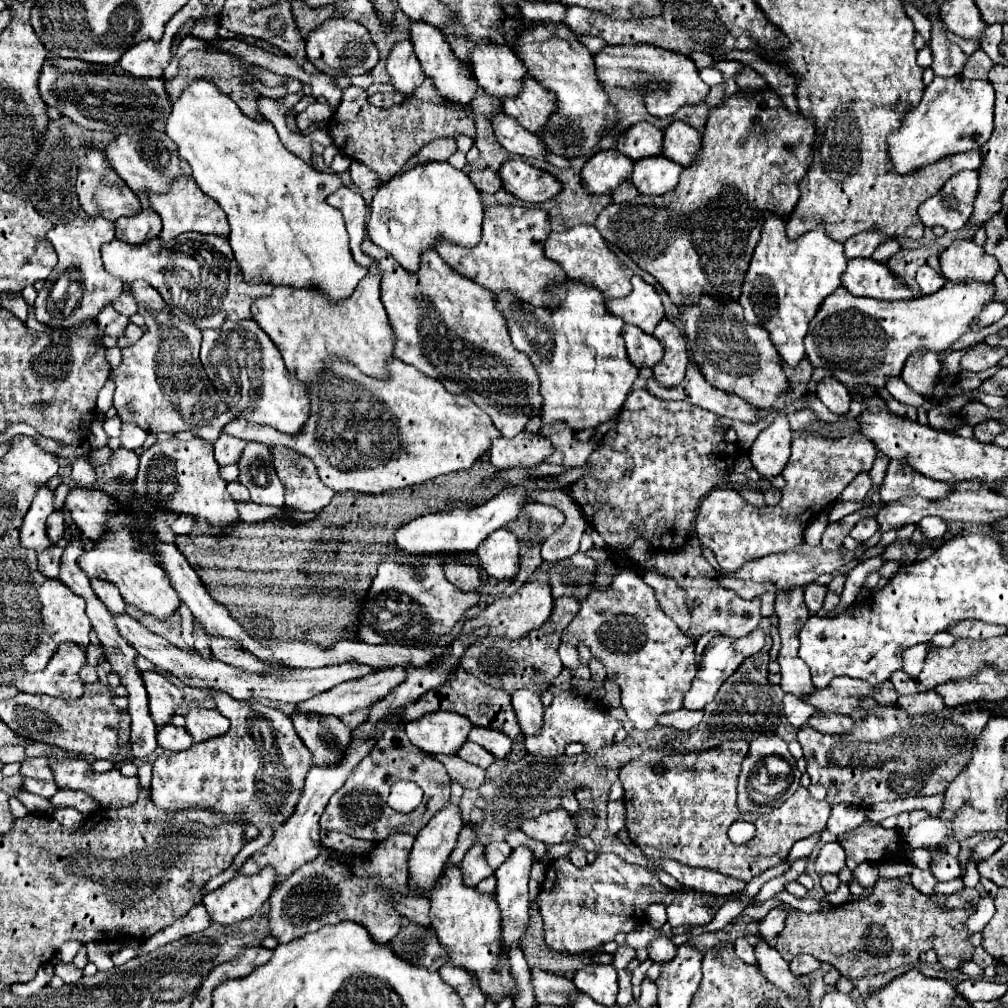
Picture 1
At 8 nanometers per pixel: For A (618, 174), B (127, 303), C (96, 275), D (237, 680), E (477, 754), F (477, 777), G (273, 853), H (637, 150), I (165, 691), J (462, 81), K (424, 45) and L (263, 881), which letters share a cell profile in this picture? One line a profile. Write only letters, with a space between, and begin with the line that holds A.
A
B
C
D
E
F
G
H
I
J K
L

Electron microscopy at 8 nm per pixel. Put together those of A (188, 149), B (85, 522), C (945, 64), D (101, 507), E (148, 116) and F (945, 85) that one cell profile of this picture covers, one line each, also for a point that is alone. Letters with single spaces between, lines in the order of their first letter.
A
B D
C
E
F

